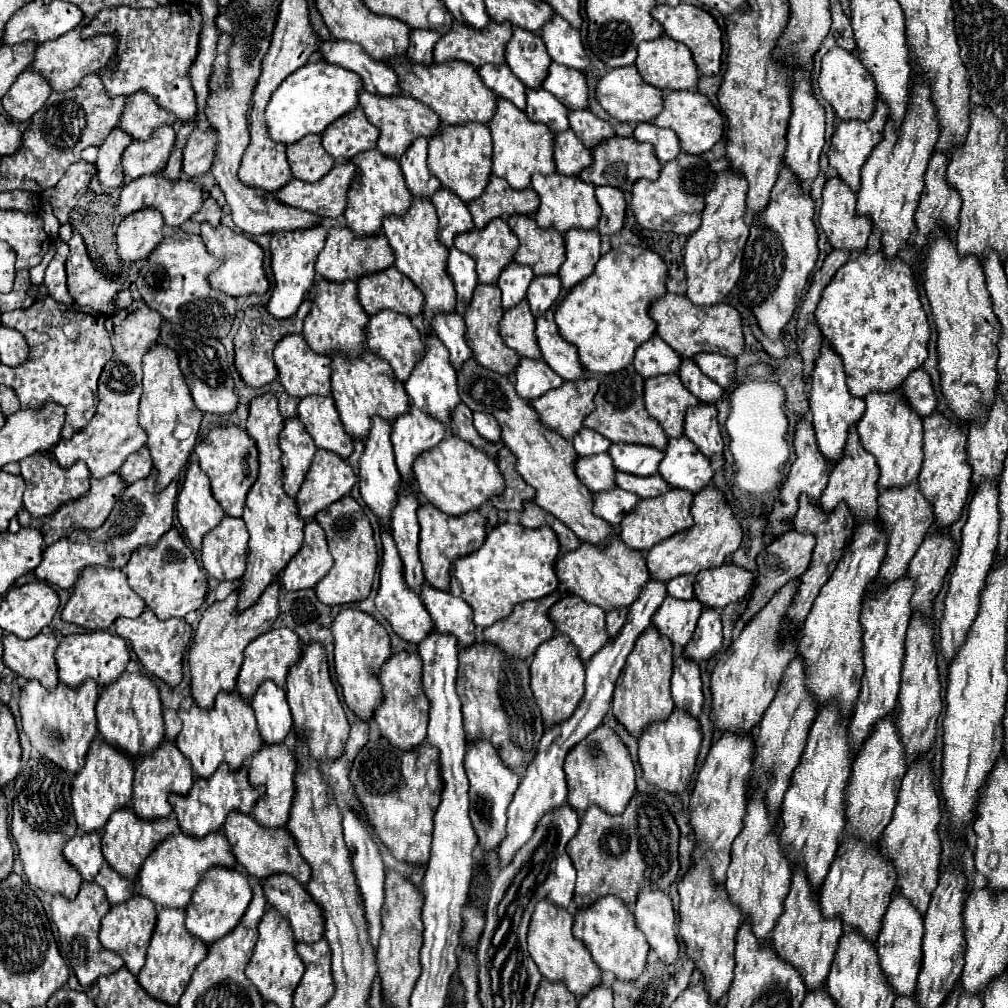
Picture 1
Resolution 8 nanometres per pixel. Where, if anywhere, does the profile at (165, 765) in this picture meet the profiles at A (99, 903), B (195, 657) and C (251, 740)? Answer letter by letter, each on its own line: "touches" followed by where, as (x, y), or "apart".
A: apart
B: apart
C: touches (186, 757)

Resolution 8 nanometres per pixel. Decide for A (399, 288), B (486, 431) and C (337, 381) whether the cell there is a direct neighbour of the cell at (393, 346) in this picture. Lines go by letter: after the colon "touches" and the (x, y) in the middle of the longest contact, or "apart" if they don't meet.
A: touches (393, 310)
B: apart
C: touches (387, 362)

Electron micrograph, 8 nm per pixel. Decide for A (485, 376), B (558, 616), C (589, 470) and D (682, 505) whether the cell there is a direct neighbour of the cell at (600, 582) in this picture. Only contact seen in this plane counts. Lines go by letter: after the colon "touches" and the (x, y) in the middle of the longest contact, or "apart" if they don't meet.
A: touches (600, 545)
B: touches (594, 605)
C: apart
D: touches (627, 545)

